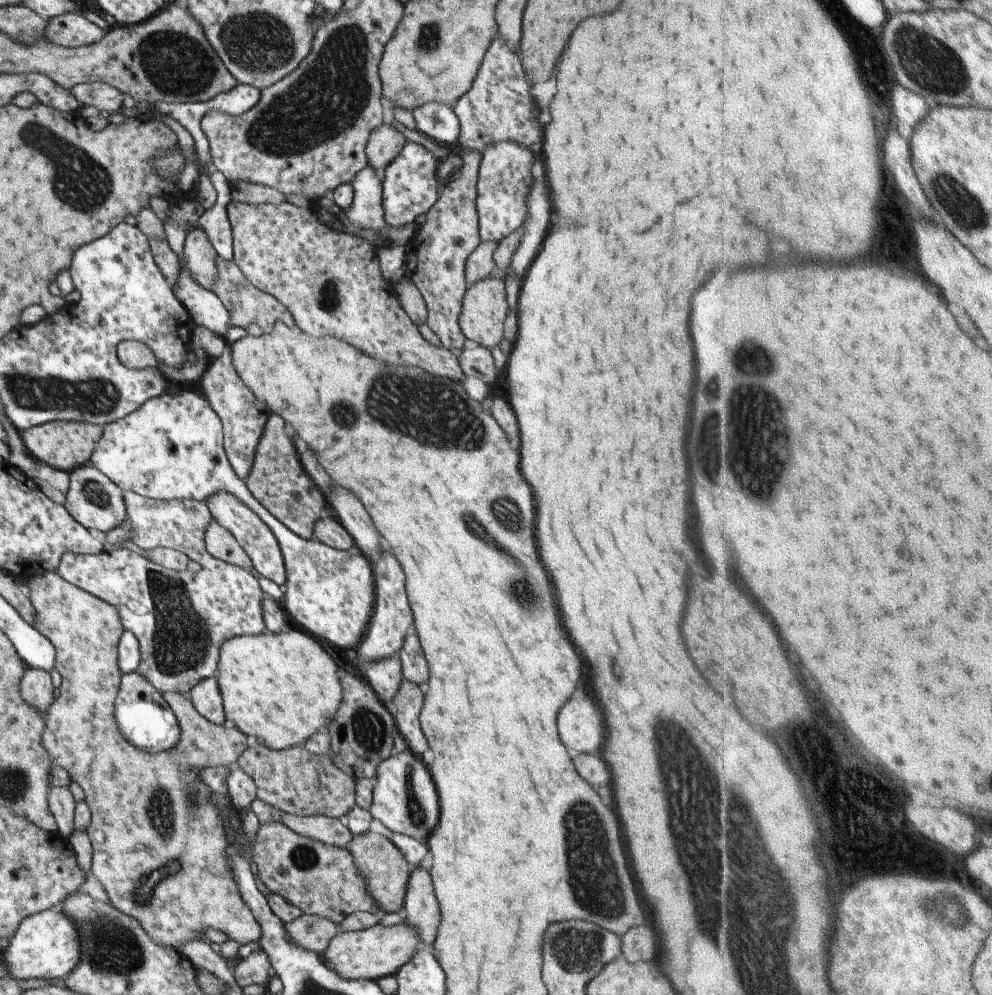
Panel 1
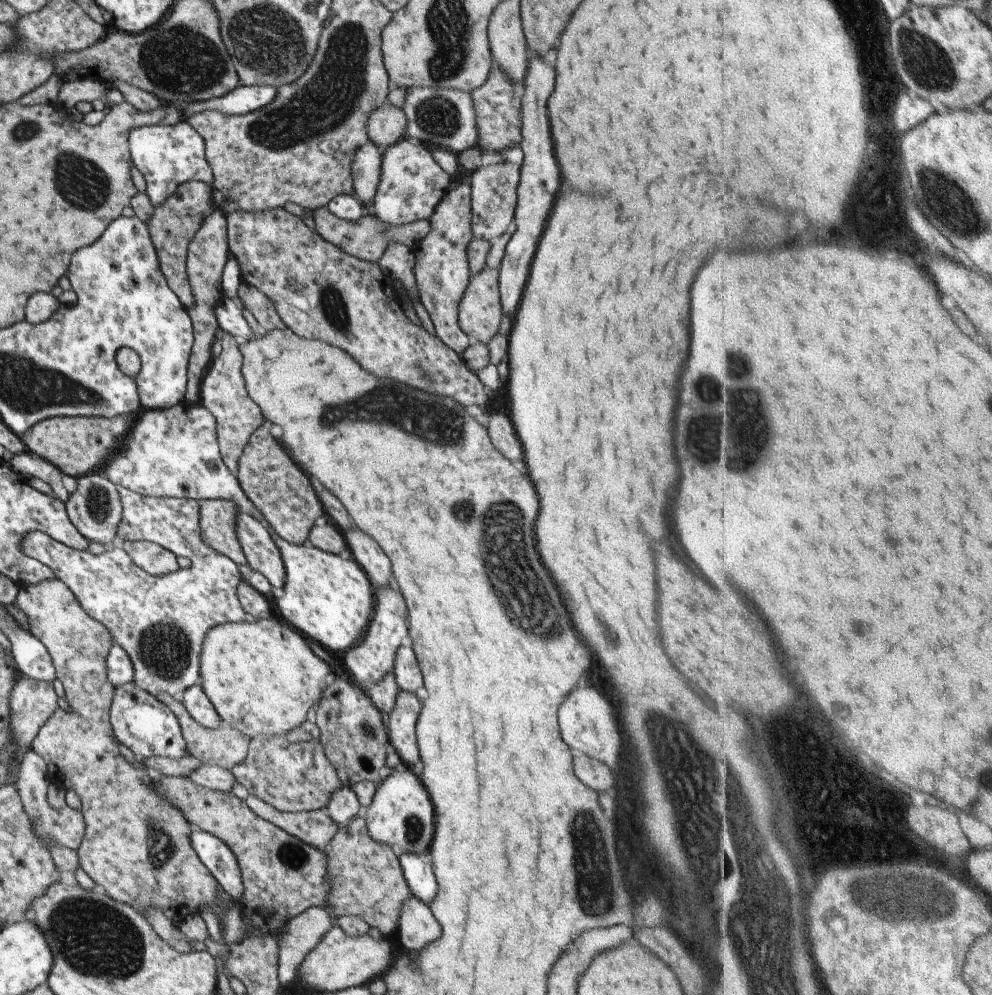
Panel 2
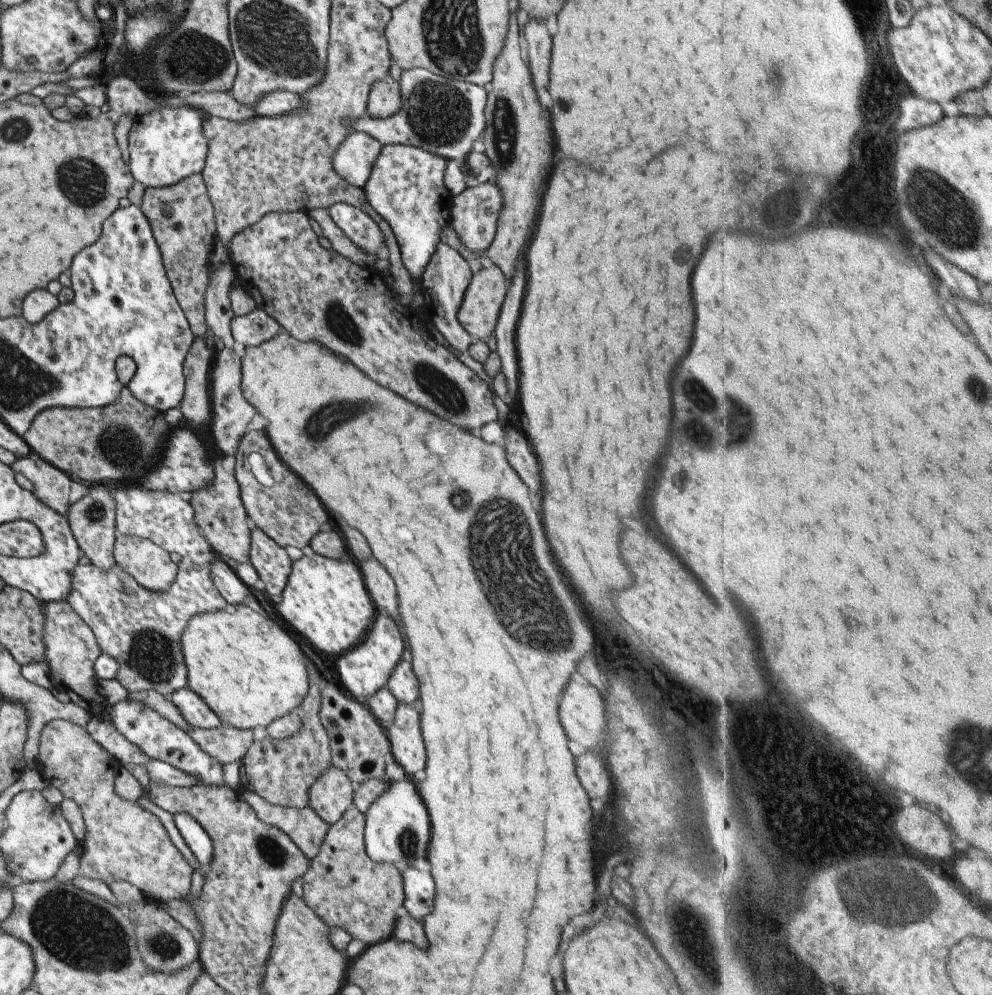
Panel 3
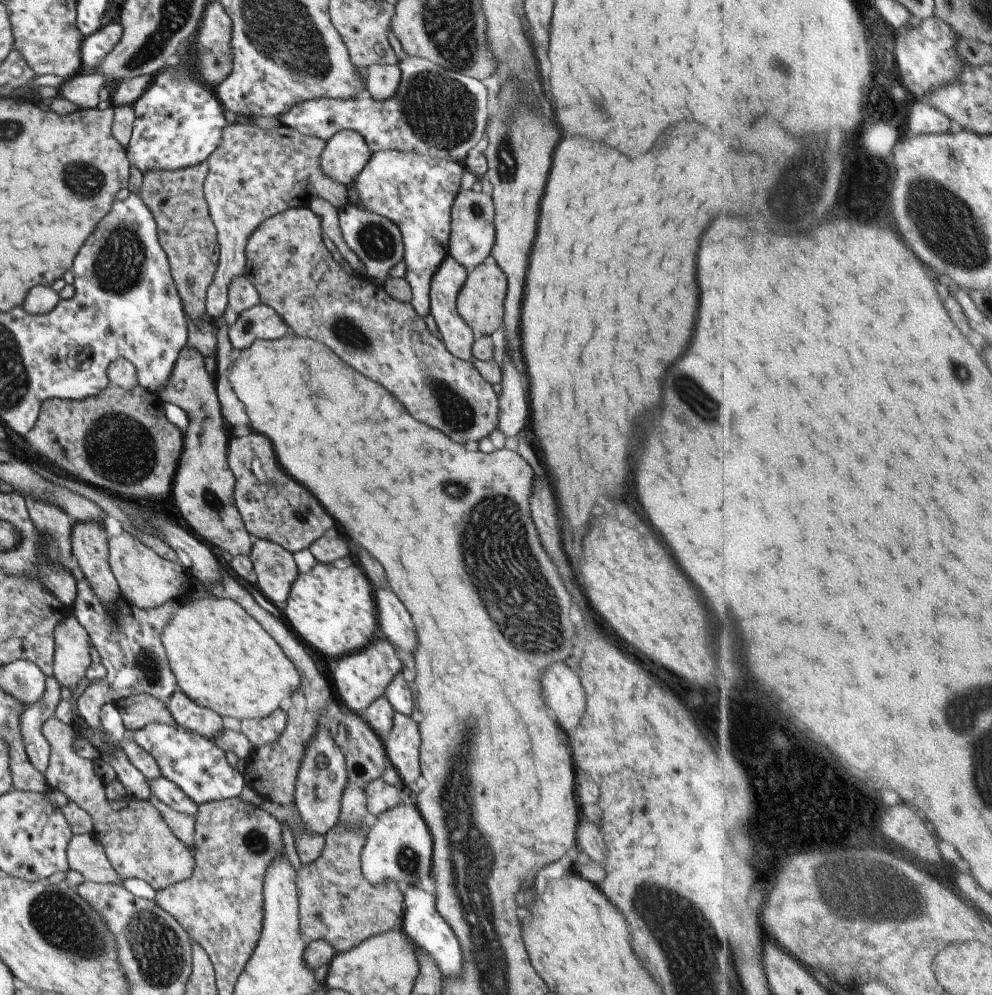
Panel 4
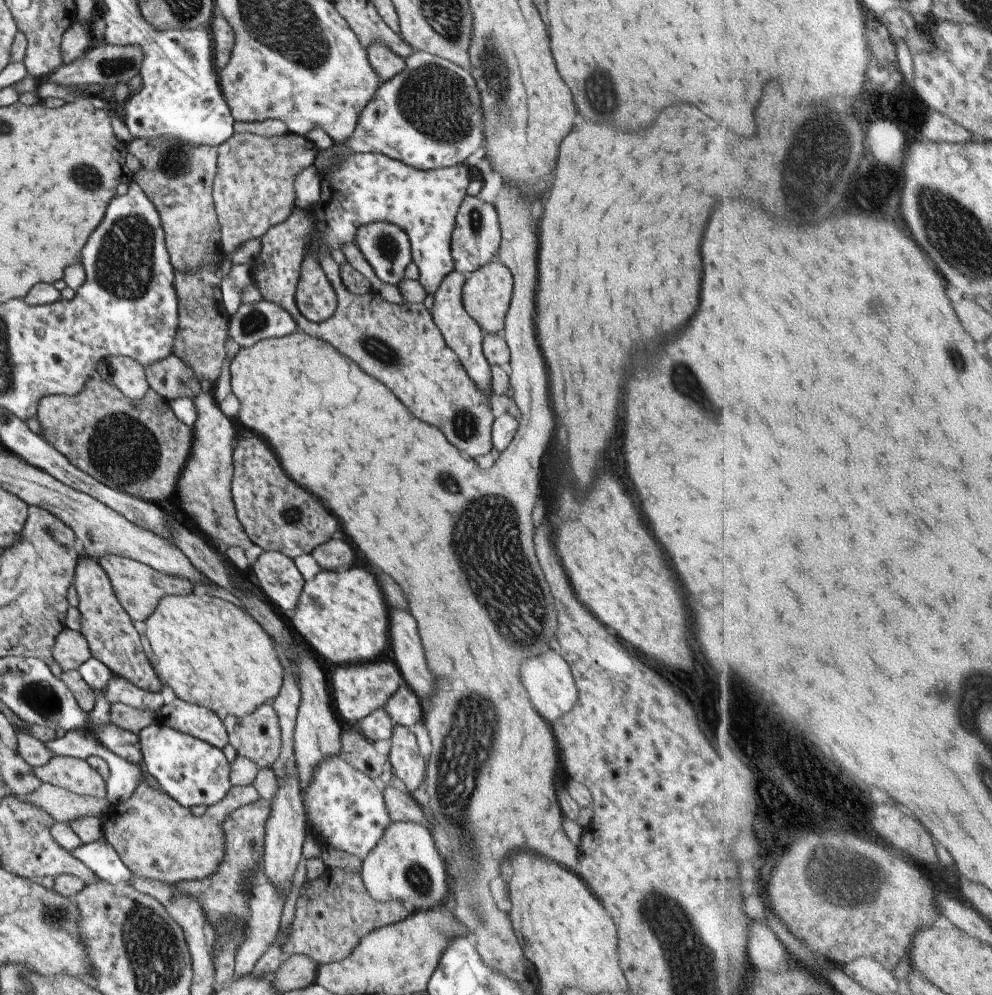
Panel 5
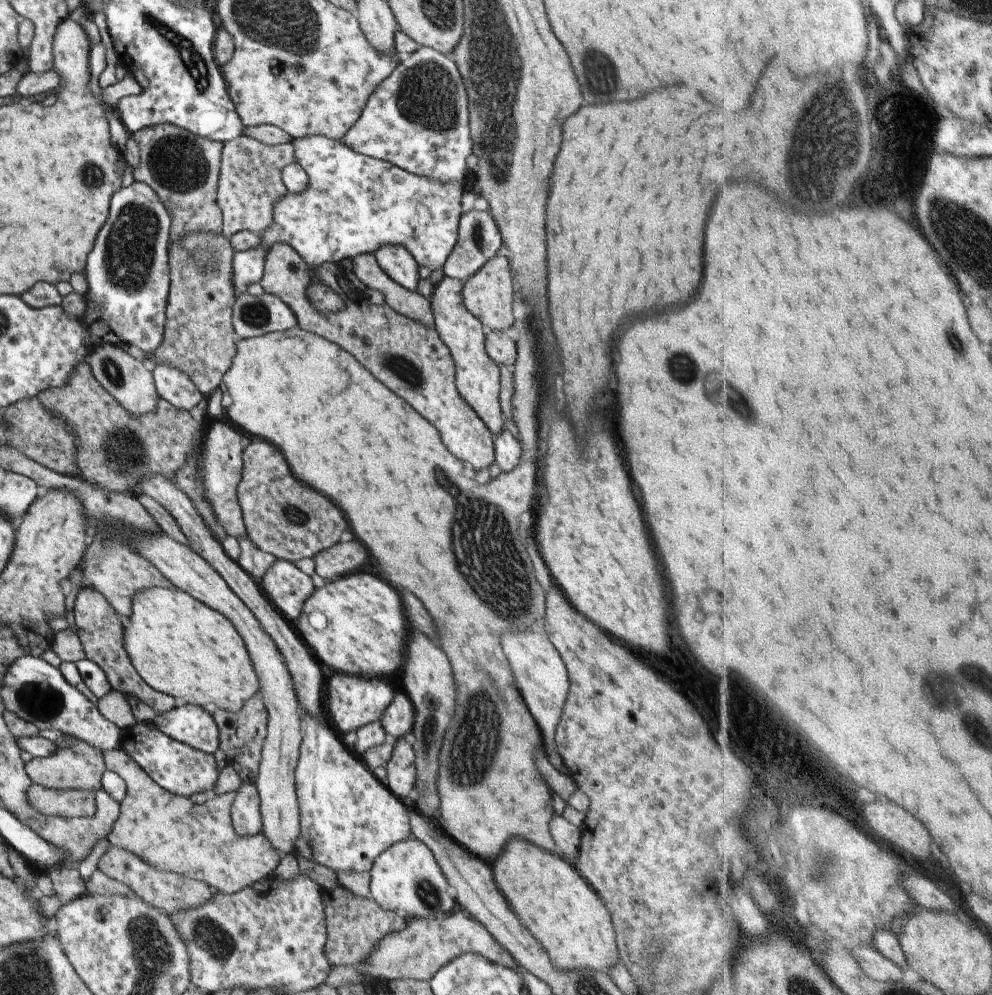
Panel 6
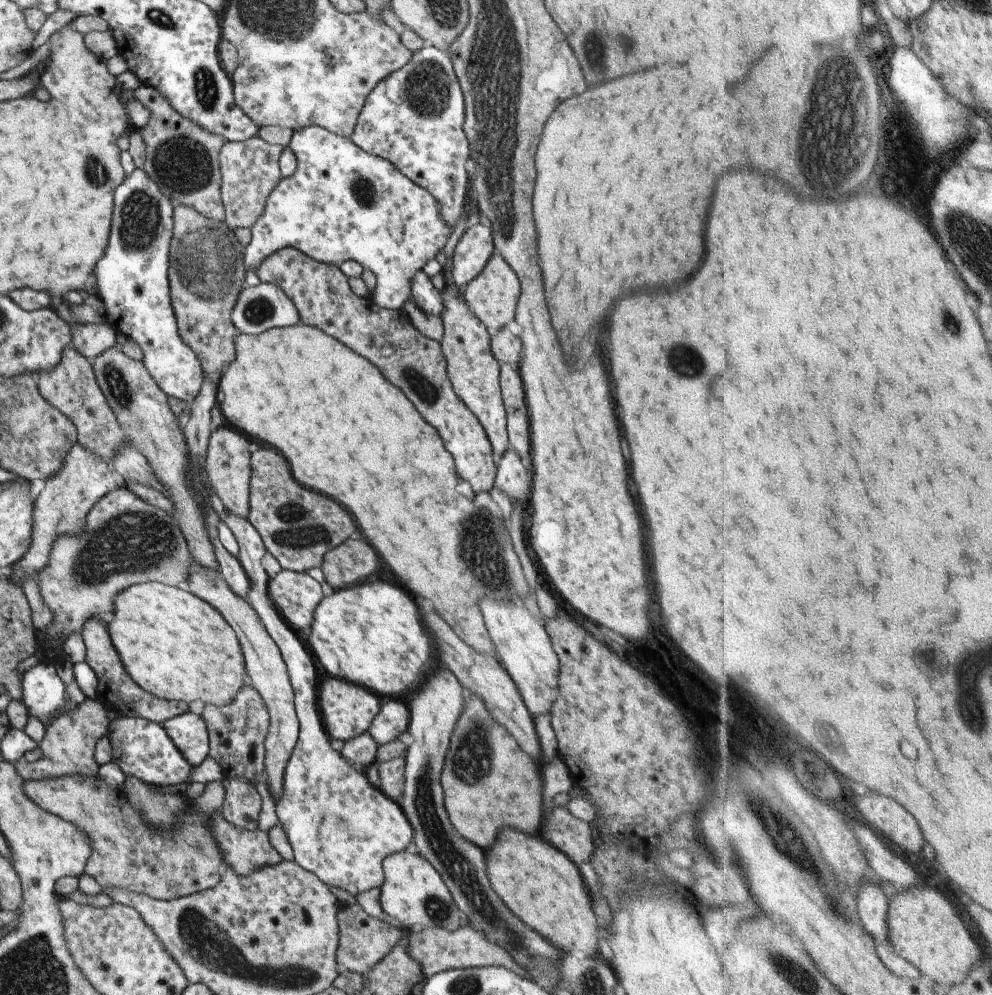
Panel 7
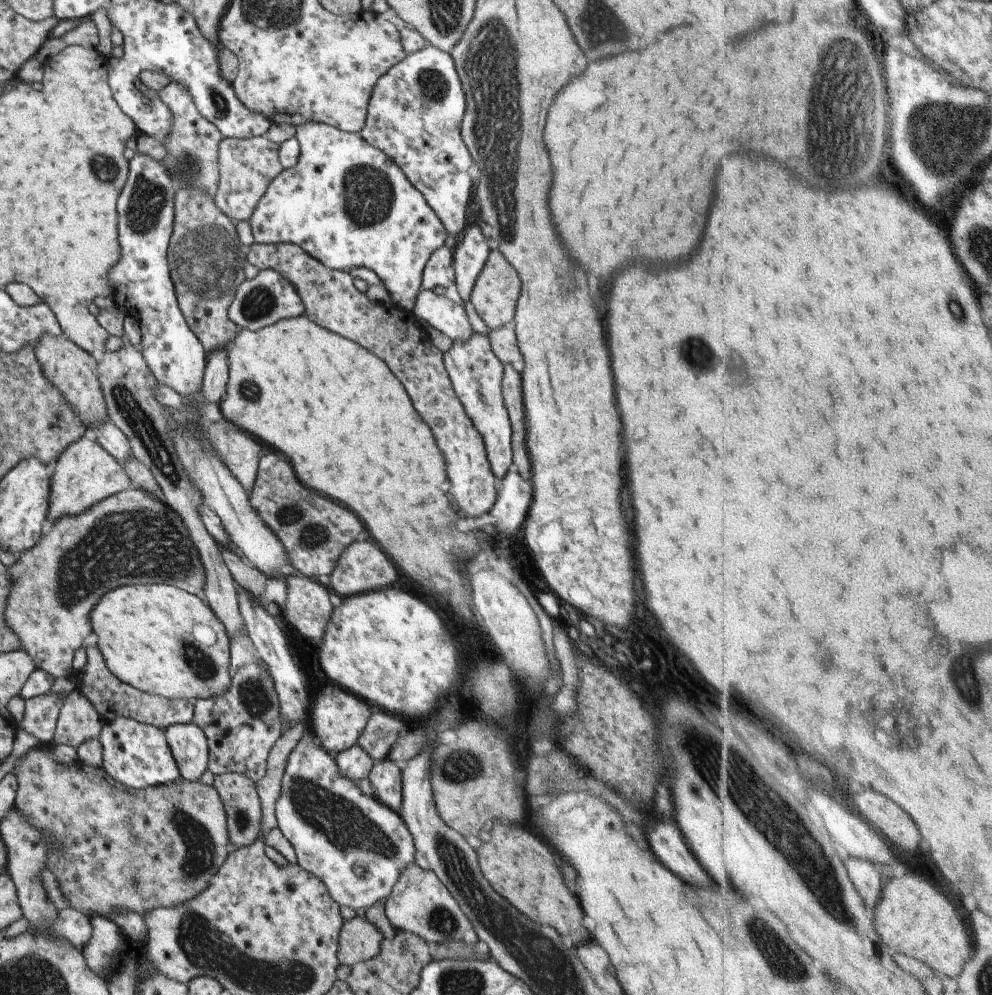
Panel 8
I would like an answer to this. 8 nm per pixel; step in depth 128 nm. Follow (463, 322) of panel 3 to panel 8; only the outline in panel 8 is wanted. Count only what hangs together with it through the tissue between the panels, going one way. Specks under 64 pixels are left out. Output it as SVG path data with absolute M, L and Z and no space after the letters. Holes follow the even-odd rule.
M491 246L485 264L477 275L469 294L469 302L477 316L483 320L487 330L501 328L514 319L514 306L520 290L520 278L503 255Z

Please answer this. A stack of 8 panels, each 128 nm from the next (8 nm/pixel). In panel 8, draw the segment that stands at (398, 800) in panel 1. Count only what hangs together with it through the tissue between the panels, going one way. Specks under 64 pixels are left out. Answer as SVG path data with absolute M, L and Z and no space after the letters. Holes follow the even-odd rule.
M411 862L403 872L397 876L389 896L384 901L384 913L389 924L401 932L409 932L423 938L425 942L445 942L445 940L462 940L472 924L461 912L459 906L437 875L419 868Z

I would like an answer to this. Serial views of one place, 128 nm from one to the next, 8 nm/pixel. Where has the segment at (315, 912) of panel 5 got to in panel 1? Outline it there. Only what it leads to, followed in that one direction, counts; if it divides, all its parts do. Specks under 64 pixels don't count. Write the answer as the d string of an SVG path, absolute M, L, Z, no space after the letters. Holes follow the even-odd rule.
M367 831L359 836L352 835L347 846L349 854L353 856L353 862L357 869L366 877L368 889L367 896L381 908L385 914L393 914L401 910L407 878L411 867L405 857L396 846L389 842L388 838L377 832Z

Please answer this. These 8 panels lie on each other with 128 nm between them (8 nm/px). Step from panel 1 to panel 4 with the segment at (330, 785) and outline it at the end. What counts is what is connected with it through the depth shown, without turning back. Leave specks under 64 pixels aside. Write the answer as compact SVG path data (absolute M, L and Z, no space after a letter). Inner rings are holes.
M223 565L222 567L224 567L223 576L221 576L219 582L221 582L225 597L237 602L279 644L279 648L283 650L287 660L290 660L291 664L295 666L295 670L301 678L299 688L293 692L285 705L286 725L283 732L275 742L252 749L250 756L244 760L245 768L242 772L245 786L251 788L261 799L267 799L274 804L290 805L295 800L295 796L293 796L295 776L297 776L297 770L299 770L299 764L301 764L301 758L303 758L303 750L311 742L311 738L317 730L320 714L324 710L326 702L331 698L330 688L323 676L317 672L315 664L311 661L301 643L295 639L295 634L288 629L287 624L286 626L283 625L280 620L261 608L249 595L249 592L235 580L235 576L230 573L226 566Z

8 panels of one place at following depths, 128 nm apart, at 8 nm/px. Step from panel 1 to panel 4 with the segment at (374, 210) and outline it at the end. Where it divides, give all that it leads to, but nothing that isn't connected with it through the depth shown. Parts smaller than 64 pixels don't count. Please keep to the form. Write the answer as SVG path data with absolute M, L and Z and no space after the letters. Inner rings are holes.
M340 130L326 140L321 152L321 172L323 176L349 184L355 182L371 156L368 143L354 130Z

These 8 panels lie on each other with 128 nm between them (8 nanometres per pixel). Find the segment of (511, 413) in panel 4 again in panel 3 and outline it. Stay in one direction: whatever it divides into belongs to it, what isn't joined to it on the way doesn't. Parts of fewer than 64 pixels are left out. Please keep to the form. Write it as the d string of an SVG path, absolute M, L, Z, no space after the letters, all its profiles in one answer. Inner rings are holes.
M519 260L517 272L511 284L505 286L507 294L501 302L494 326L497 356L501 360L500 372L507 386L504 401L508 407L513 406L511 400L517 396L517 356L515 356L515 346L513 346L513 334L515 334L515 324L519 318L519 308L521 308L521 298L523 298L523 278L525 278L523 274L525 274L525 262Z

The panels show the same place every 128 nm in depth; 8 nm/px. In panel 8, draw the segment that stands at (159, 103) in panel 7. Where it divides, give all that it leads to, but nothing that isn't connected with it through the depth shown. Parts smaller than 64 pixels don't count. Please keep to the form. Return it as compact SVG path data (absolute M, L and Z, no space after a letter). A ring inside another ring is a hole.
M170 82L157 90L159 100L171 112L171 130L167 136L159 138L165 148L165 156L159 160L173 180L173 188L193 188L197 192L205 192L211 200L215 198L217 190L217 144L221 142L221 133L215 126L201 116L195 108L191 94L185 86Z

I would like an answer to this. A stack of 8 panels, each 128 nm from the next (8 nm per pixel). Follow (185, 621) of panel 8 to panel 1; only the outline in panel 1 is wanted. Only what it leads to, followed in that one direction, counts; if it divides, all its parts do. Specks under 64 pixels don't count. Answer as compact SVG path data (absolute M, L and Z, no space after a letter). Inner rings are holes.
M291 627L287 632L266 632L259 636L235 636L221 644L217 658L217 688L223 698L223 716L245 736L253 736L261 745L282 750L302 745L311 734L325 730L341 702L341 684L335 676L337 666L329 654L307 633Z

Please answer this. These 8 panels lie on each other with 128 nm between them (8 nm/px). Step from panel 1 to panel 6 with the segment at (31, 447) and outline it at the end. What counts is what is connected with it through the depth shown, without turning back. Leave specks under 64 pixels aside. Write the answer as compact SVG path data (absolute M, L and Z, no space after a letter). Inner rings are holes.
M86 362L75 366L65 386L47 388L36 397L49 414L60 418L73 433L80 477L113 493L137 494L137 482L147 476L163 476L173 483L175 472L191 454L193 442L202 436L200 425L187 410L179 410L159 397L153 412L137 418L129 416L95 380Z

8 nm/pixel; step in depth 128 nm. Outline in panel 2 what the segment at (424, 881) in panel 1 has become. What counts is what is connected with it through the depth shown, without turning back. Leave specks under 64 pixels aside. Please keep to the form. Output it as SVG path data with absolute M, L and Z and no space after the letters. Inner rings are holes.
M413 896L407 897L401 905L397 922L394 937L403 950L418 951L441 934L439 925L433 920L429 905L415 900Z

